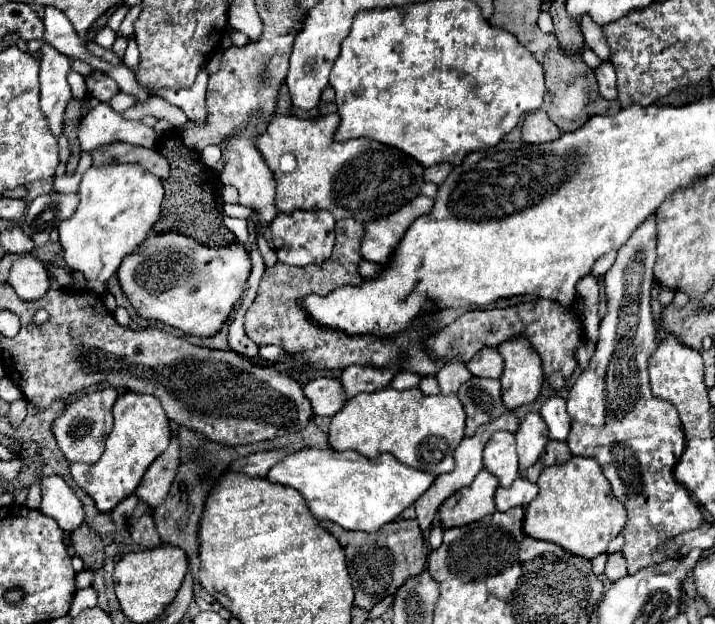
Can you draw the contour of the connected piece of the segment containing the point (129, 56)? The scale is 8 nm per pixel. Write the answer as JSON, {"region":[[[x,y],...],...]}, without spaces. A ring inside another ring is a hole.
{"region":[[[134,35],[128,39],[128,49],[124,53],[124,63],[130,69],[136,69],[138,67],[138,47],[136,47],[136,37]]]}

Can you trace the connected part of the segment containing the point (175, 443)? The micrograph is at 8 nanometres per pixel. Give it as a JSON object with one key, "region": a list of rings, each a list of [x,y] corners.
{"region":[[[174,433],[170,437],[168,449],[162,455],[158,455],[152,461],[152,467],[148,467],[148,471],[144,473],[144,479],[136,489],[138,499],[148,503],[150,507],[160,505],[166,499],[168,489],[178,473],[178,465],[180,465],[180,441],[178,435]]]}

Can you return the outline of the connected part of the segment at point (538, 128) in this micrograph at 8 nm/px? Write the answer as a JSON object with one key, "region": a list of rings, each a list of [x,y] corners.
{"region":[[[536,111],[528,115],[522,123],[522,141],[524,143],[546,143],[554,141],[562,135],[562,131],[548,119],[544,111]]]}

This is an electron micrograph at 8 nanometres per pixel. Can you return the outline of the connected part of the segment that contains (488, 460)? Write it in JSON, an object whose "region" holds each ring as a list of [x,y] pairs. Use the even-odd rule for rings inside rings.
{"region":[[[496,431],[484,449],[484,469],[498,477],[502,487],[510,487],[510,483],[518,477],[518,457],[514,433]]]}

